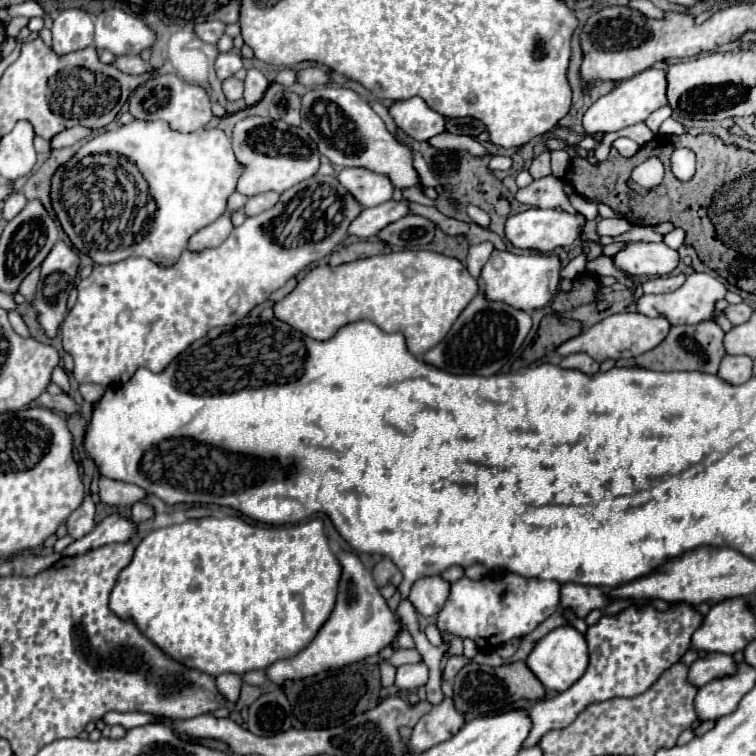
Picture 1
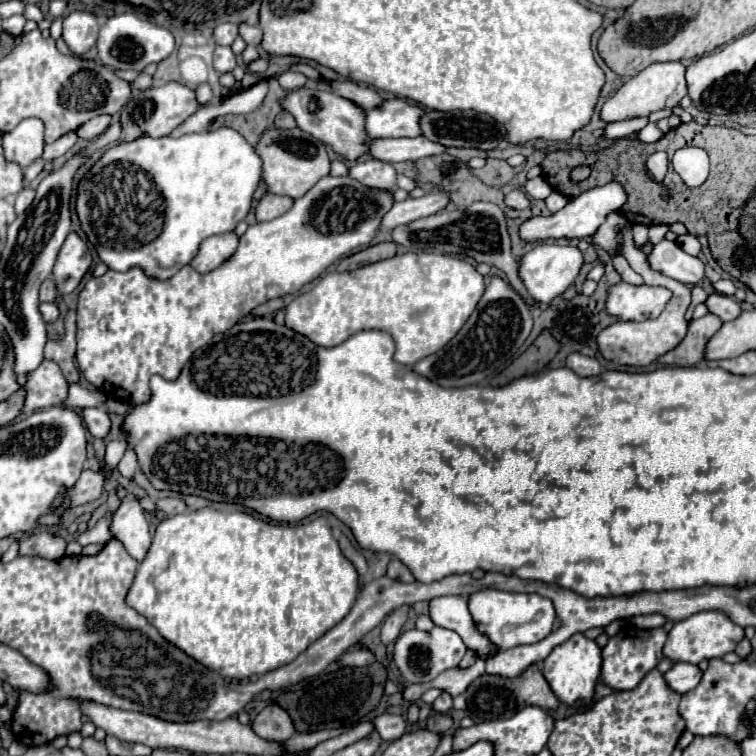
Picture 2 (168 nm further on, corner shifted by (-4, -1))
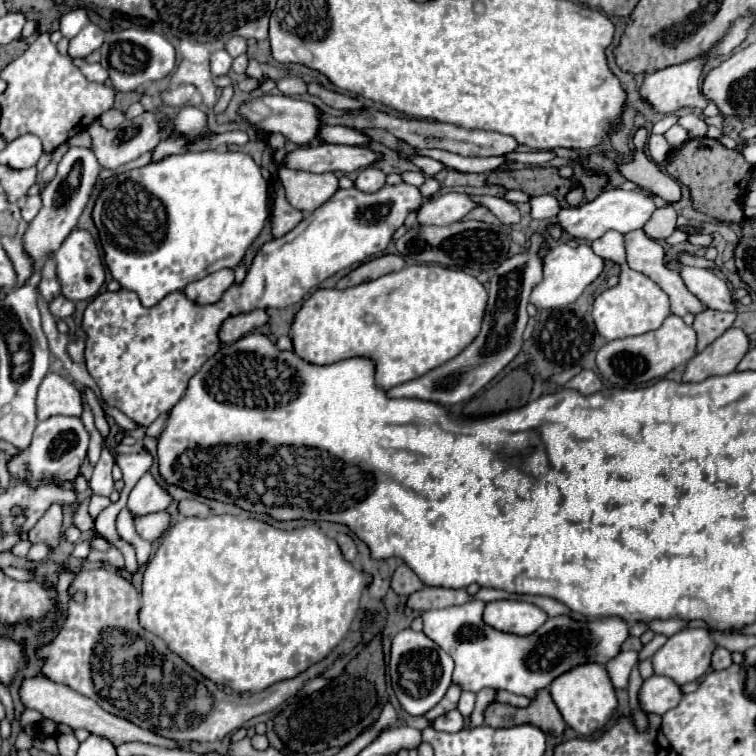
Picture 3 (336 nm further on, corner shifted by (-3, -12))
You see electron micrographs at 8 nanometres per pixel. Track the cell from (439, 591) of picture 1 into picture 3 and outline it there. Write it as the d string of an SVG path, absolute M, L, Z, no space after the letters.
M471 600L461 606L423 612L423 632L455 662L453 684L467 692L483 688L507 690L535 700L537 692L547 688L557 676L581 664L607 664L621 652L621 644L629 636L629 626L619 616L575 620L571 614L549 618L531 636L515 636L499 632L483 622L485 602Z

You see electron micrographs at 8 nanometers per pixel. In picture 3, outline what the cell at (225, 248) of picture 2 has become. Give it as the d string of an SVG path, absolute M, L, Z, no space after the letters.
M219 270L219 272L215 272L215 274L209 274L209 276L203 278L203 280L191 282L191 284L183 290L183 294L185 294L189 300L193 300L193 302L197 302L197 304L201 304L201 306L205 306L205 304L215 304L215 302L221 300L223 292L225 292L231 284L233 284L233 270Z

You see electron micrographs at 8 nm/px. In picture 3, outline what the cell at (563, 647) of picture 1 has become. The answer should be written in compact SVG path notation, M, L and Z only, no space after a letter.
M583 664L565 672L563 676L555 678L551 684L551 696L557 704L563 720L581 736L589 736L601 730L617 710L617 696L615 688L609 680L607 670L601 664Z

